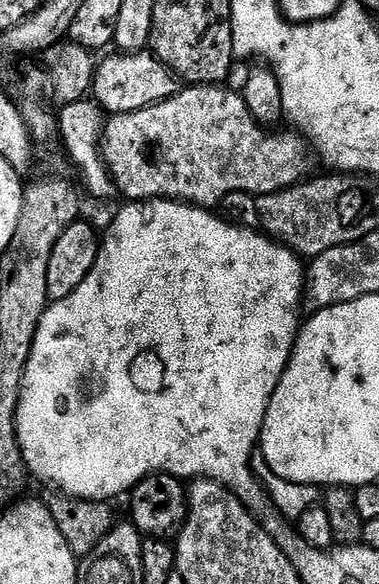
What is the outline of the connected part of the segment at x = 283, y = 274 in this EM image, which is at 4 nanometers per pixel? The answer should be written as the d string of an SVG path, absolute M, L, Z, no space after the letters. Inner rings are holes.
M146 200L143 202L128 202L125 205L125 208L113 218L112 225L108 228L108 233L103 233L96 265L94 266L94 270L90 270L86 282L82 282L82 286L78 286L78 290L74 290L74 294L68 296L65 300L49 303L43 318L40 319L38 334L34 334L34 346L30 350L30 358L26 362L26 370L20 383L20 401L18 402L18 410L16 411L16 438L20 443L20 453L24 459L25 469L31 475L33 472L42 483L53 484L56 487L53 489L59 490L63 495L75 496L78 500L98 500L101 502L115 501L115 496L120 496L123 492L124 495L131 493L132 489L141 480L157 474L176 476L182 482L212 480L215 484L229 488L248 507L248 511L259 520L260 525L266 531L275 533L276 524L286 518L276 509L272 499L268 497L268 489L257 480L255 472L252 471L252 458L260 442L260 431L264 425L266 410L274 398L274 390L278 390L278 382L282 378L282 374L288 369L288 363L290 362L292 351L296 345L296 334L302 327L302 301L304 298L304 278L306 275L305 265L302 263L301 257L297 256L295 252L291 252L284 245L277 244L274 240L269 240L267 236L261 234L259 231L256 231L257 233L247 232L244 228L235 228L234 225L227 224L226 221L212 216L216 214L213 214L207 208L197 208L179 200Z

